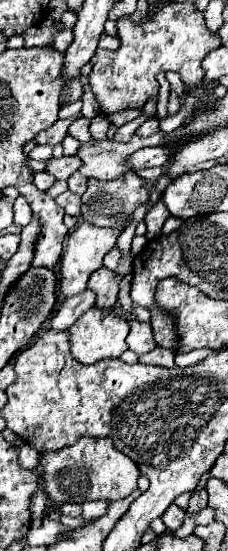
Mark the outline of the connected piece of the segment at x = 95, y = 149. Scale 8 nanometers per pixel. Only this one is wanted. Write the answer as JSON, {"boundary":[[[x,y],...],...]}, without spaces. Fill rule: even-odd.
{"boundary":[[[159,133],[151,137],[139,137],[133,135],[129,143],[117,143],[117,141],[89,141],[81,143],[77,157],[83,161],[81,175],[95,177],[95,179],[117,179],[129,167],[125,167],[125,159],[143,147],[155,147],[161,145],[163,137]]]}

